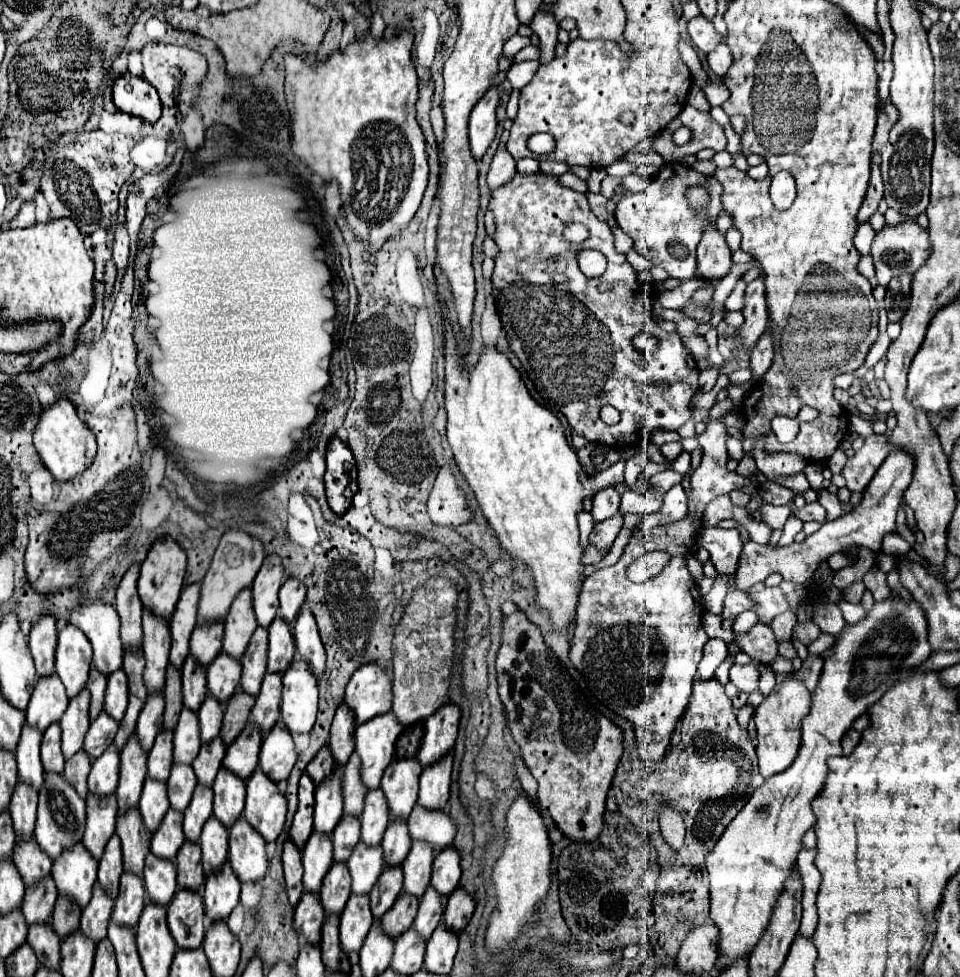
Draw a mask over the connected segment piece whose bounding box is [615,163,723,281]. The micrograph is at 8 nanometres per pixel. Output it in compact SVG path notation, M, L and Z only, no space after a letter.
M685 163L683 167L667 165L649 181L649 187L643 193L619 199L615 207L615 221L635 241L635 249L645 259L665 269L671 277L689 281L695 277L695 247L703 235L703 227L717 219L723 205L721 205L721 189L715 189L711 191L711 203L707 211L689 215L689 207L685 203L683 193L693 185L711 185L711 183L715 183L715 179L711 177L707 179L707 175L697 173L693 167Z

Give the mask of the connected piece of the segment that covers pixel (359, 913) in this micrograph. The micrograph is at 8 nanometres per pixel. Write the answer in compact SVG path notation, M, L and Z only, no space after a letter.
M351 895L347 907L341 913L341 949L349 957L351 953L359 953L363 941L373 925L373 915L369 911L367 895Z

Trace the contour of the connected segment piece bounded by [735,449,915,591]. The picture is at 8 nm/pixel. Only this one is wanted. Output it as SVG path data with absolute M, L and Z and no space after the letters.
M891 449L891 453L883 461L875 477L863 491L861 505L851 509L847 515L841 515L835 521L823 523L823 527L817 533L809 535L803 543L793 543L789 547L773 549L767 545L759 545L753 539L745 541L743 551L739 555L737 571L735 571L735 587L741 591L747 591L755 583L765 581L773 573L783 575L783 579L791 583L805 583L813 577L821 561L829 559L833 553L841 551L841 547L847 547L847 545L865 545L873 551L879 551L883 537L889 533L897 533L895 517L897 517L899 503L903 499L903 491L907 489L907 483L911 483L911 471L915 471L915 463L911 463L911 455L907 455L907 451Z

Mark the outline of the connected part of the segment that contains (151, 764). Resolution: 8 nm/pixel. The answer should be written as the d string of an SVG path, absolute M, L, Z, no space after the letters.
M161 731L147 759L147 777L165 783L173 765L173 731Z

